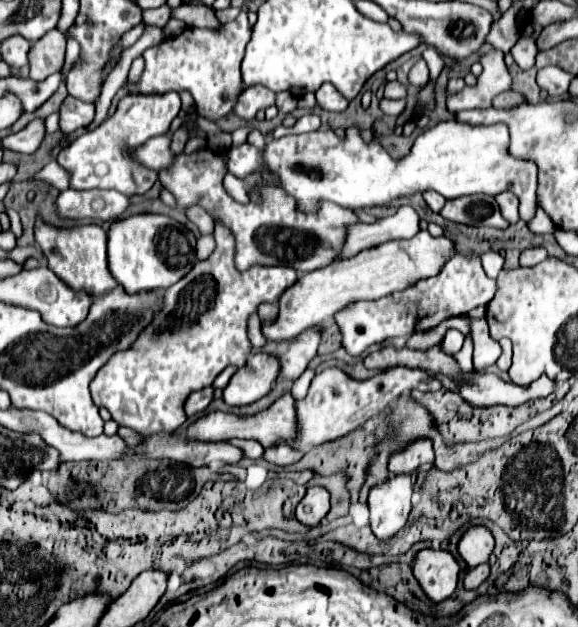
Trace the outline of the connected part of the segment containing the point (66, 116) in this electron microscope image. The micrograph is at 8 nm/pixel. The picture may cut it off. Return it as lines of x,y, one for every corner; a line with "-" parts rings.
67,96
59,108
59,132
67,138
69,134
87,128
95,118
95,106
85,104
77,98

